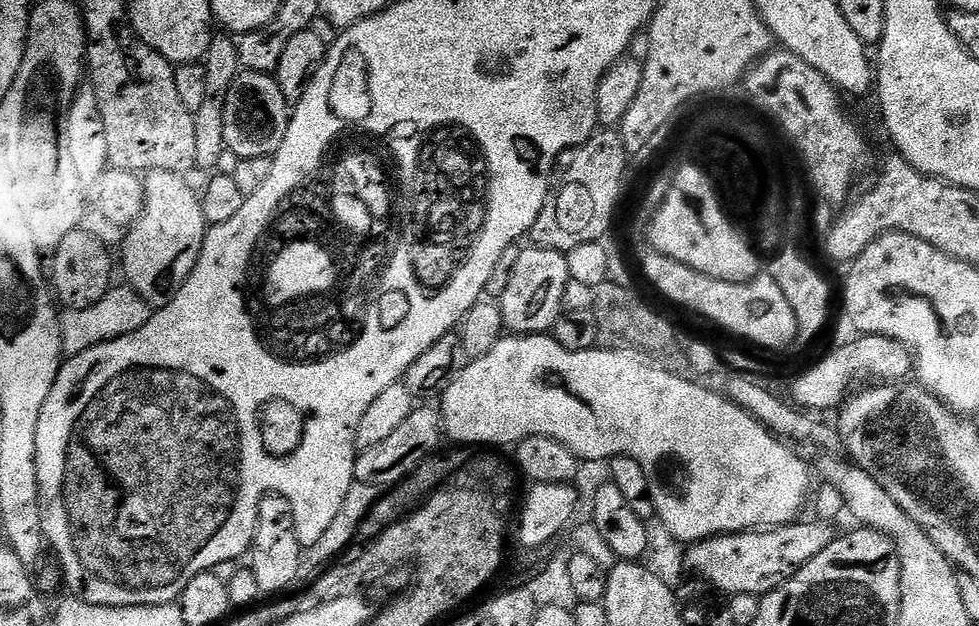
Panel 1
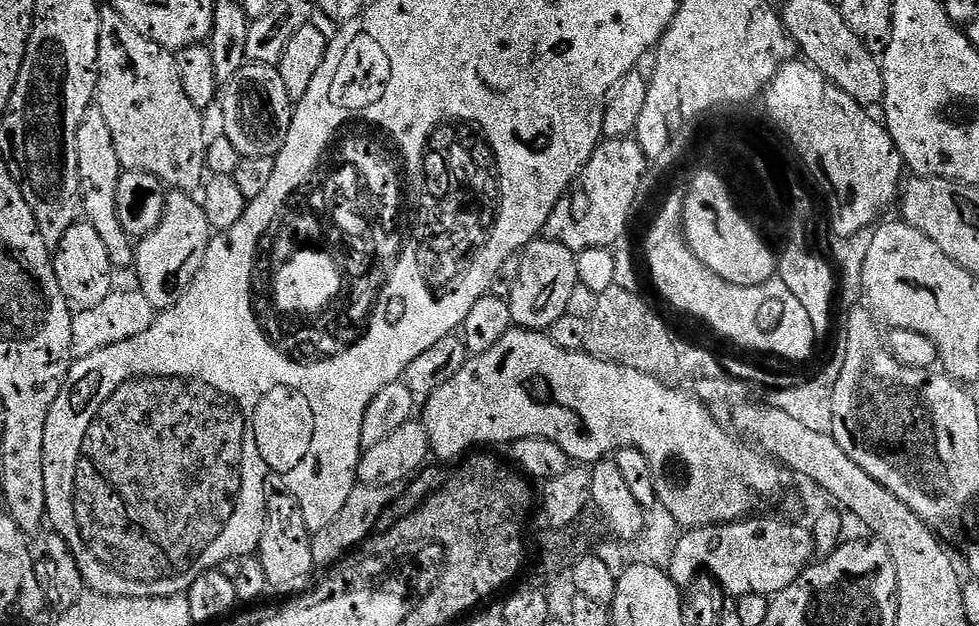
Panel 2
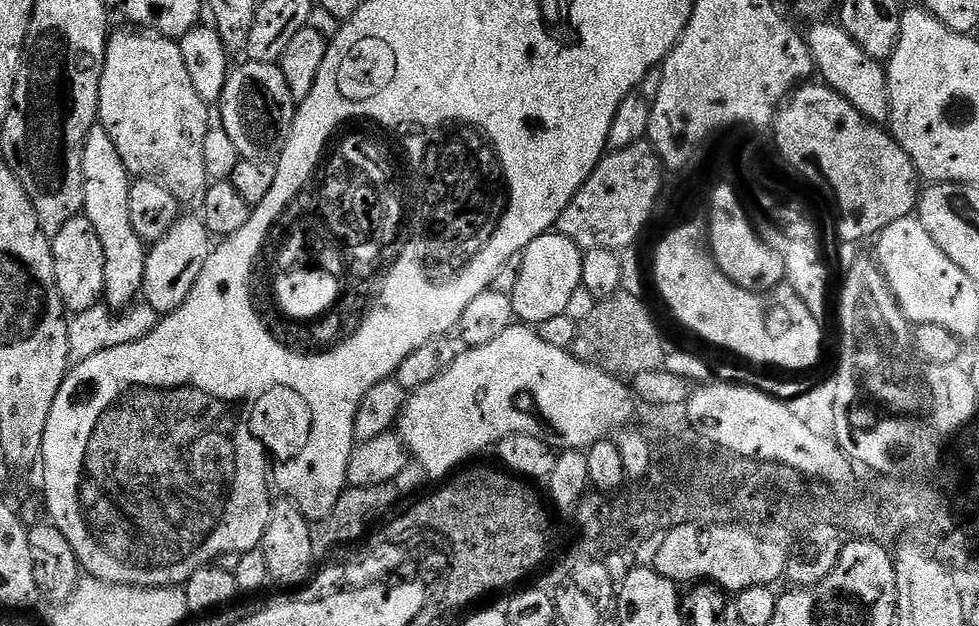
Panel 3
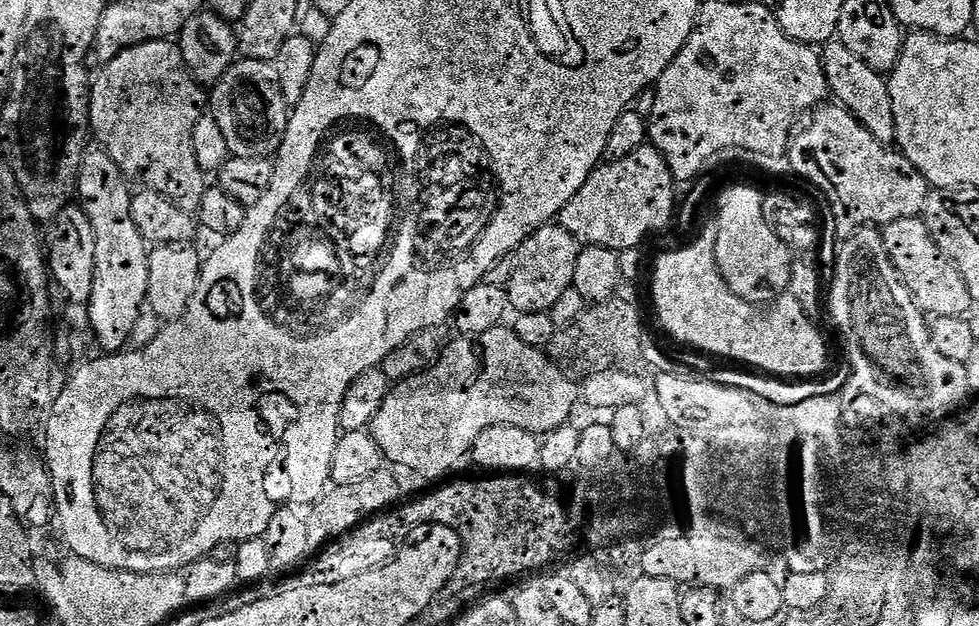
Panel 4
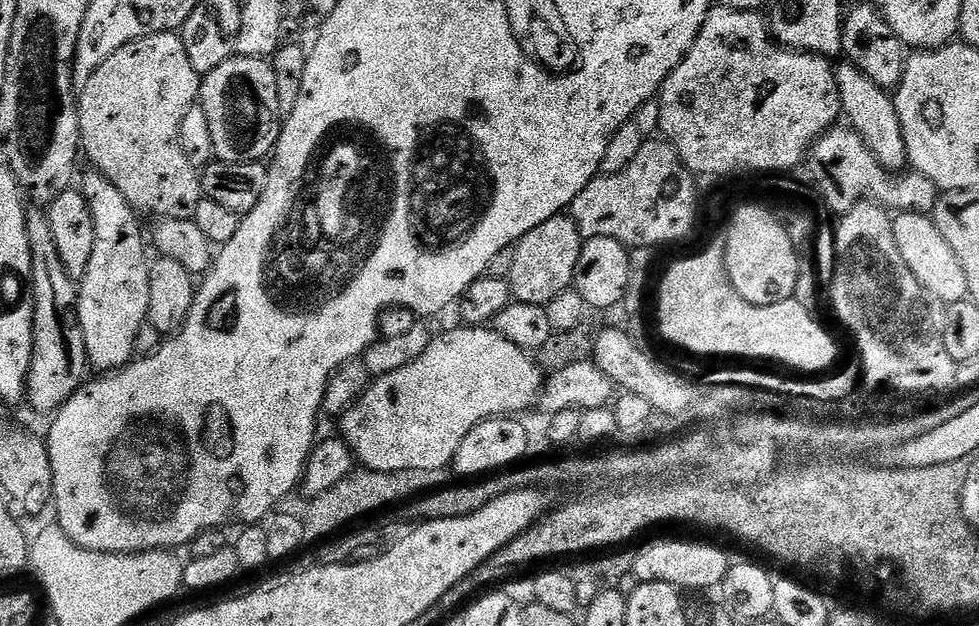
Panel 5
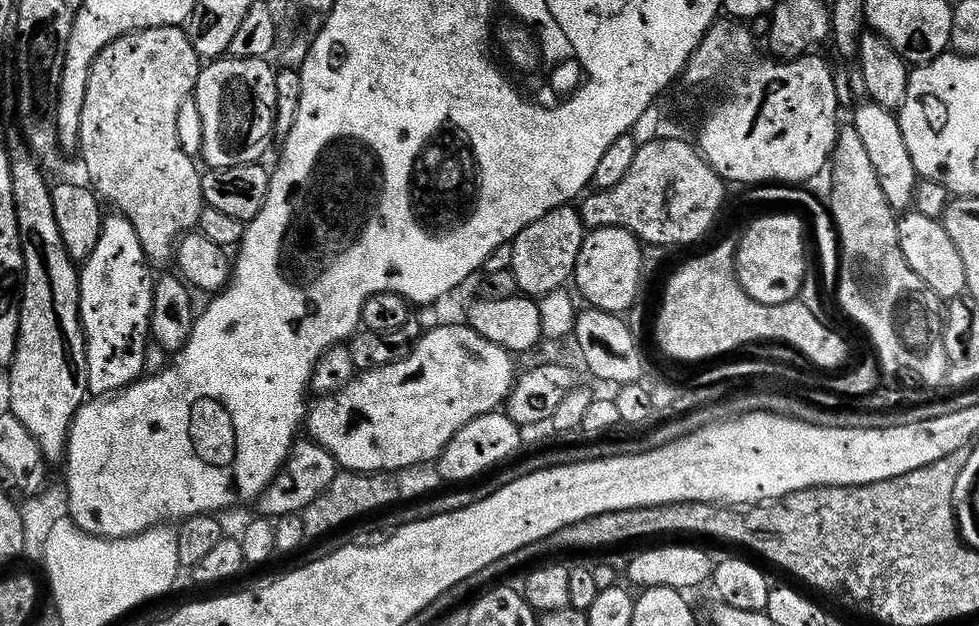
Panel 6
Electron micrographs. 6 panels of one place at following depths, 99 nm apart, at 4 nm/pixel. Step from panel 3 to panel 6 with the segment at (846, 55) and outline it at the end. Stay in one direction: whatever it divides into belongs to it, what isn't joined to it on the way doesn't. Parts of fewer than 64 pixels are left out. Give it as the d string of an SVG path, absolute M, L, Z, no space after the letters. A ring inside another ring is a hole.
M863 102L856 108L854 123L866 150L870 153L870 163L878 174L878 183L882 185L882 194L886 194L886 202L894 210L908 210L915 205L918 177L914 158L910 158L910 149L906 146L906 138L902 138L902 126L897 113L886 110L878 104Z

